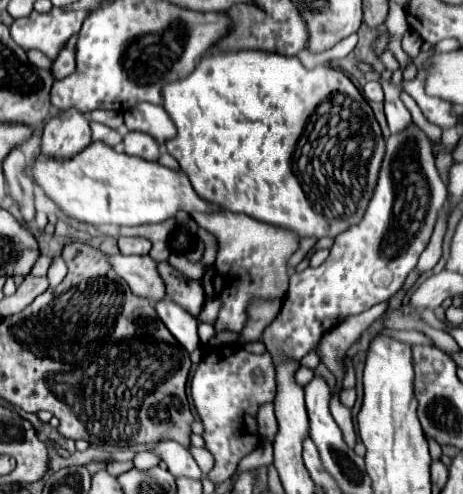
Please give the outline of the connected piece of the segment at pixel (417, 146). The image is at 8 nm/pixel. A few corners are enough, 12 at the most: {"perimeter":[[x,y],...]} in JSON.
{"perimeter":[[418,125],[360,225],[294,273],[274,363],[402,289],[446,201]]}

